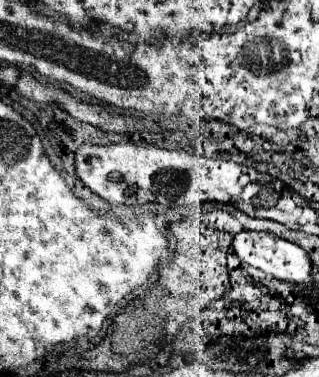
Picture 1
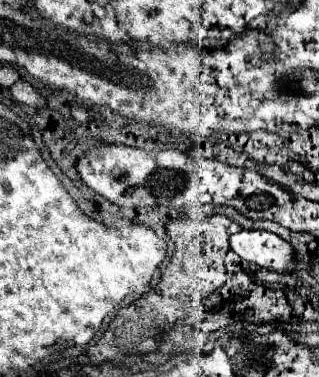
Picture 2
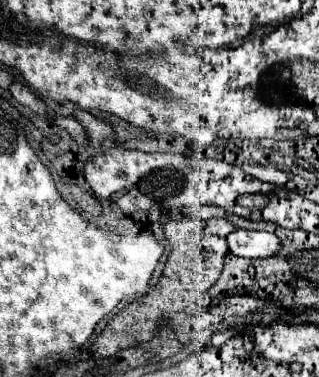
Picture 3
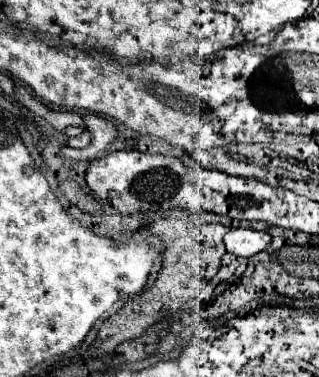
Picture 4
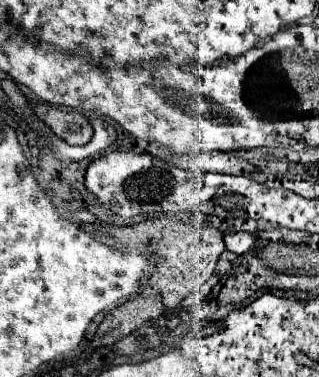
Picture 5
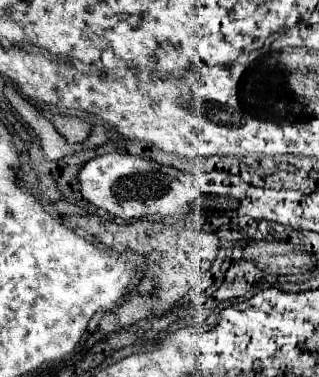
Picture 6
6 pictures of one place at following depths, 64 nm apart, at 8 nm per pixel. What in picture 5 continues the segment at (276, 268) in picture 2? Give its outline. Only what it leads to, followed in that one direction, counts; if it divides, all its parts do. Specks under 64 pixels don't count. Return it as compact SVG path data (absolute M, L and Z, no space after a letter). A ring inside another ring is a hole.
M234 232L234 234L224 236L226 250L230 250L238 256L252 252L258 246L258 240L260 240L258 234L252 234L252 232Z

